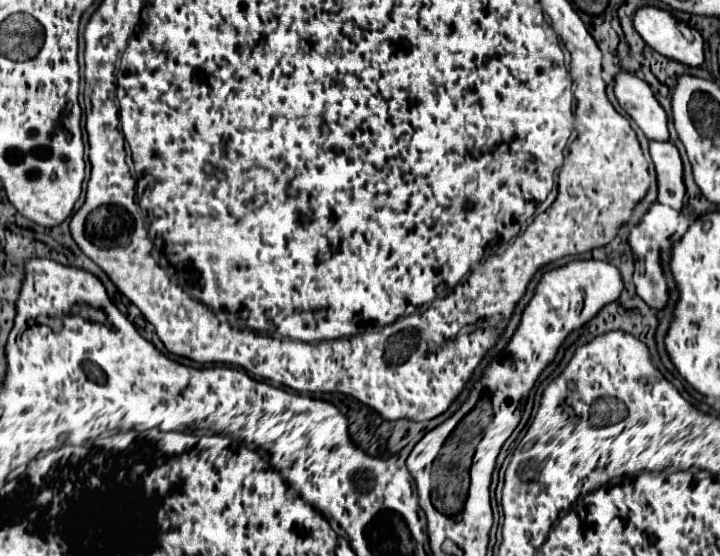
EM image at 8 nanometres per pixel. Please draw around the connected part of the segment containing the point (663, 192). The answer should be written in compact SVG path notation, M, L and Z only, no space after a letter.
M650 142L648 150L656 166L658 200L674 210L680 210L686 188L682 182L682 160L676 146L672 142Z

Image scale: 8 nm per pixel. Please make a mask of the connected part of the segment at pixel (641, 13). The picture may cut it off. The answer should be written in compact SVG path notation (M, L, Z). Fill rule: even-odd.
M642 6L636 10L632 22L634 22L634 30L644 38L644 42L652 50L660 52L662 56L684 62L688 66L700 66L704 62L704 40L702 40L700 32L686 26L684 22L678 22L666 10L660 10L656 6Z

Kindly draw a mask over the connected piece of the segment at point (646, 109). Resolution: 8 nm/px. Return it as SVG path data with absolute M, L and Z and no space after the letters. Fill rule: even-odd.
M618 74L614 96L648 140L668 140L668 118L650 86L634 74Z

